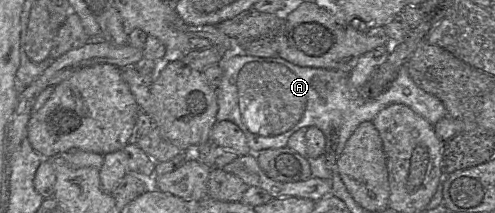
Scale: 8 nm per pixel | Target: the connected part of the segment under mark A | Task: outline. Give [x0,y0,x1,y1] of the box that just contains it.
[216,51,447,157]

